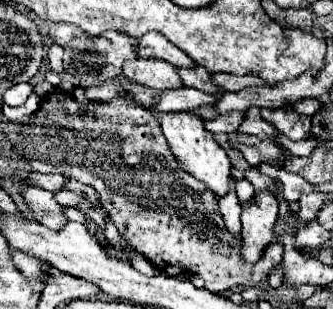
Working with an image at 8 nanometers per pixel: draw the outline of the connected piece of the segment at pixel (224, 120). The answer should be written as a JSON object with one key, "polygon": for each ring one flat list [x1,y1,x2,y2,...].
{"polygon":[[229,111,221,113,215,121,205,121,205,129,211,133,231,133,237,131,241,125,241,119,245,119,247,111]]}

